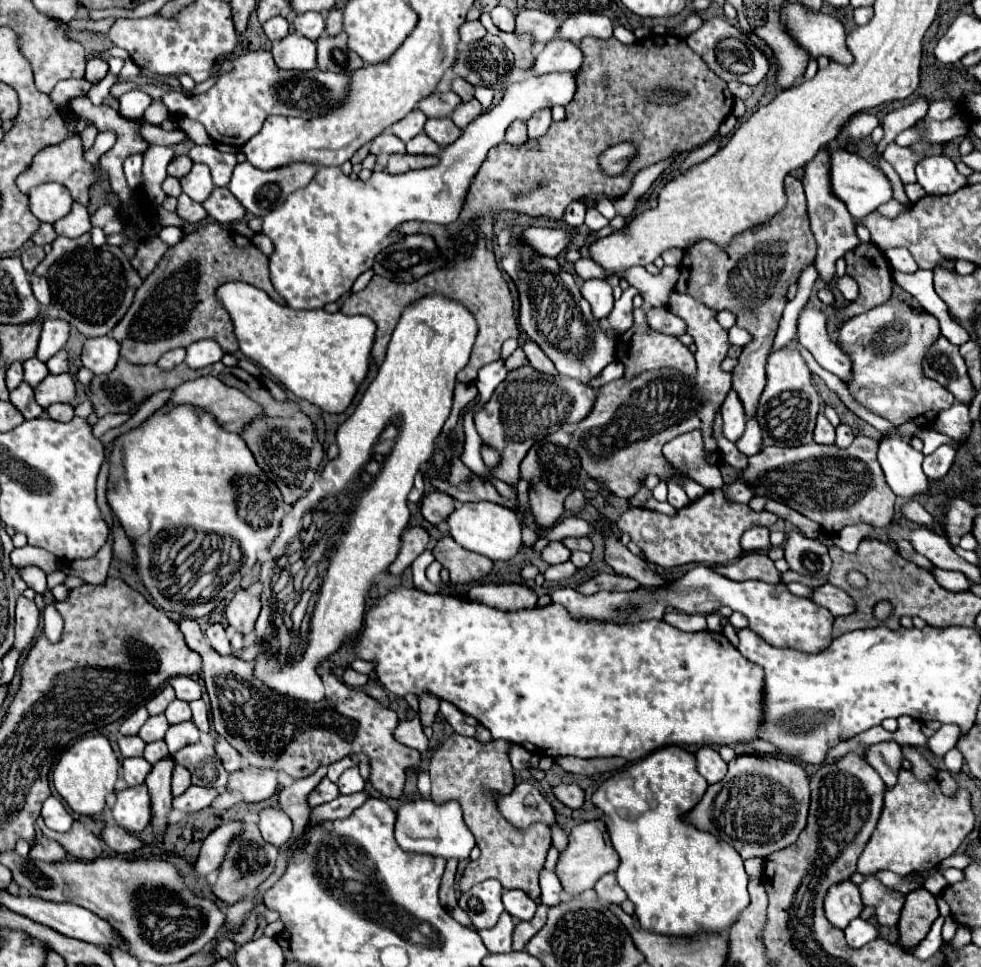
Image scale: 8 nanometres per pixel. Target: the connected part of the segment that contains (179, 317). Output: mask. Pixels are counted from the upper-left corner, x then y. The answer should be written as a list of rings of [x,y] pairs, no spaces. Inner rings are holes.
[[[220,223],[198,225],[180,243],[168,247],[152,275],[136,291],[128,313],[112,329],[112,337],[120,343],[120,357],[134,365],[148,365],[156,363],[166,351],[188,347],[200,339],[216,339],[224,353],[236,353],[238,343],[232,319],[216,299],[216,287],[228,281],[248,281],[266,291],[276,303],[286,305],[270,281],[268,257],[248,237]]]

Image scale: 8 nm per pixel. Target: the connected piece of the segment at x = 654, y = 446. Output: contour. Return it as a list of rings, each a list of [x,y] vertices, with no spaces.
[[[672,291],[672,295],[668,297],[668,309],[674,315],[678,315],[680,319],[684,319],[686,333],[692,337],[692,341],[696,345],[696,353],[694,353],[696,367],[698,367],[696,375],[690,377],[690,375],[680,375],[680,371],[664,369],[664,371],[646,371],[644,375],[638,375],[632,381],[624,381],[624,379],[610,381],[598,389],[596,403],[594,403],[590,415],[584,417],[578,423],[576,431],[572,433],[572,447],[580,455],[582,467],[588,471],[588,475],[592,479],[604,483],[614,495],[618,495],[622,499],[630,499],[632,495],[636,495],[642,479],[646,479],[648,475],[656,475],[658,479],[666,481],[672,473],[680,473],[680,469],[676,469],[662,455],[662,445],[668,443],[668,439],[678,437],[688,431],[694,431],[694,429],[702,429],[706,455],[710,455],[718,449],[716,439],[712,435],[714,419],[716,419],[716,413],[722,407],[726,395],[732,389],[732,373],[724,373],[720,367],[720,363],[728,357],[728,349],[730,349],[728,329],[720,327],[720,323],[716,321],[716,311],[712,311],[710,307],[700,303],[700,299],[694,299],[694,297],[678,293],[678,291]]]

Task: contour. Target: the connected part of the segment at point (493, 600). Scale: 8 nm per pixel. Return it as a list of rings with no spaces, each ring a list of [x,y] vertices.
[[[488,583],[488,585],[474,585],[468,593],[470,599],[476,599],[484,605],[498,607],[504,611],[516,609],[530,609],[538,601],[538,593],[530,589],[526,583]]]

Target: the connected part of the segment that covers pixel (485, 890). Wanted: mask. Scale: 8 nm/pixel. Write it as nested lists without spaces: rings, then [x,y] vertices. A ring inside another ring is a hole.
[[[486,879],[474,885],[460,897],[460,907],[470,915],[476,931],[492,929],[504,911],[502,907],[502,885],[496,879]]]

